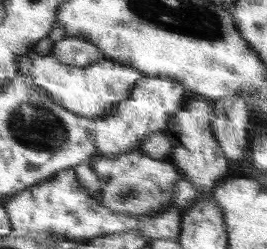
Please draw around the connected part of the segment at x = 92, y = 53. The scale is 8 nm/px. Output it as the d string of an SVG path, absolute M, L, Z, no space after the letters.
M68 37L55 42L51 53L56 56L59 63L72 64L72 66L90 66L101 61L104 56L93 42L82 37Z

